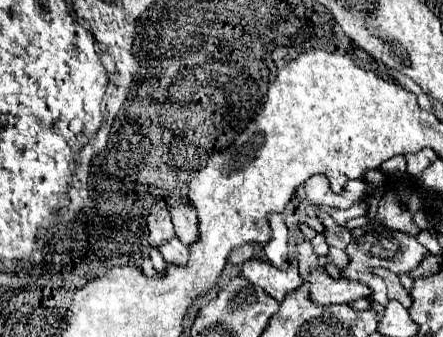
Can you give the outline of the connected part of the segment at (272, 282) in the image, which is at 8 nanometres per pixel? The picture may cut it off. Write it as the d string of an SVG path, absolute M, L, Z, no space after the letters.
M249 259L241 265L241 275L277 301L281 301L283 295L287 295L287 291L295 291L297 287L301 287L299 269L295 261L291 261L287 269L279 269L267 261Z

